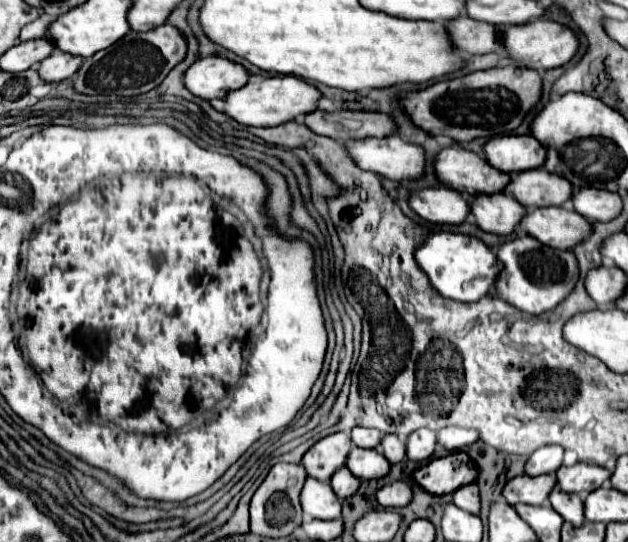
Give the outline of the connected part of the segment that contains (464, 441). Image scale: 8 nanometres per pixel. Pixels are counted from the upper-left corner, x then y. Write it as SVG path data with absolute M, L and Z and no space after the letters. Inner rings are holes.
M445 427L437 431L437 443L443 445L447 451L459 451L467 445L475 443L479 437L473 433L473 429L459 429L459 427Z

